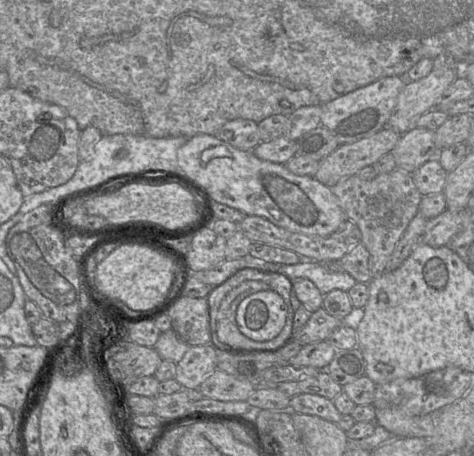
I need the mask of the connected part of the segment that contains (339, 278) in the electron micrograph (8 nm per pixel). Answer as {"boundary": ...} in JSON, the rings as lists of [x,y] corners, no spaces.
{"boundary":[[[302,260],[293,265],[281,265],[279,271],[286,273],[293,279],[309,279],[322,295],[332,290],[348,292],[357,281],[345,271],[331,271],[322,263]]]}

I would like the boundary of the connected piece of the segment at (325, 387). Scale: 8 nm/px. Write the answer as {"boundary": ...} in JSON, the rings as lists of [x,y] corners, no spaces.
{"boundary":[[[326,369],[321,370],[316,376],[304,380],[278,383],[277,388],[289,397],[311,393],[331,401],[343,391],[343,387],[332,379]]]}

